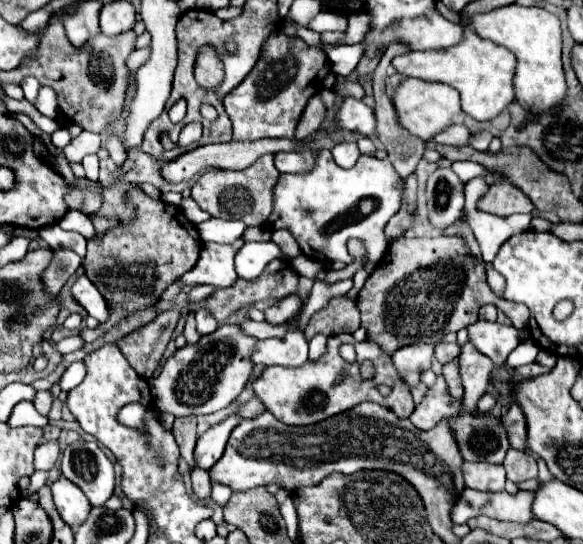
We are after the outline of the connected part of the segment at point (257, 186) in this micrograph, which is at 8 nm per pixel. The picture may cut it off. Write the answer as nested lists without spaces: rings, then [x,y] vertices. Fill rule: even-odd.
[[[266,154],[244,170],[208,170],[192,186],[192,198],[214,218],[260,224],[272,214],[272,188],[276,186],[278,176],[280,172],[274,166],[274,156]]]

